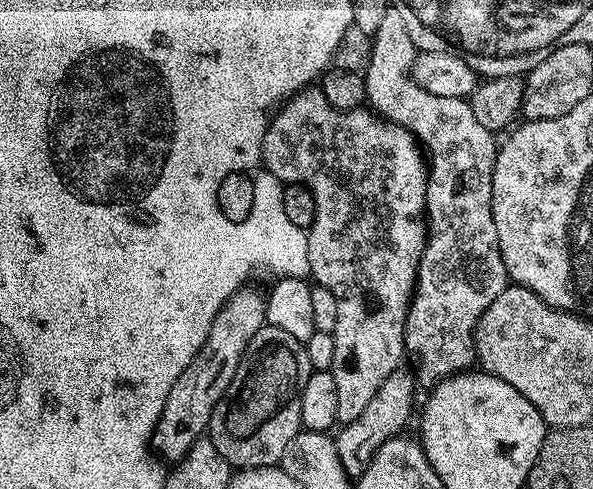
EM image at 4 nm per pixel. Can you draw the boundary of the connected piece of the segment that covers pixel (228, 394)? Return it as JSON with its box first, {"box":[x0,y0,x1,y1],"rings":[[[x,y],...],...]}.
{"box":[209,324,313,470],"rings":[[[264,324],[263,328],[249,339],[245,355],[237,367],[237,375],[233,375],[233,383],[221,395],[217,407],[213,411],[213,419],[209,430],[209,440],[213,447],[236,470],[265,469],[280,464],[295,436],[303,429],[301,419],[300,395],[305,391],[305,383],[309,383],[313,370],[309,363],[309,355],[304,342],[293,339],[281,327]]]}

